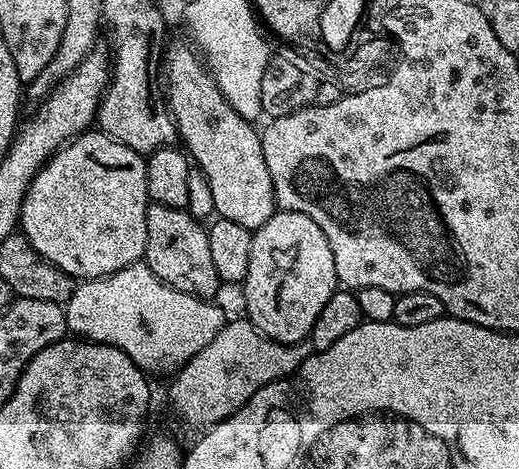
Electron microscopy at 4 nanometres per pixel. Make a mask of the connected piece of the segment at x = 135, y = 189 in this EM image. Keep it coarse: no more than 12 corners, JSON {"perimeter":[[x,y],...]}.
{"perimeter":[[85,131],[18,225],[73,279],[143,258],[145,154]]}

